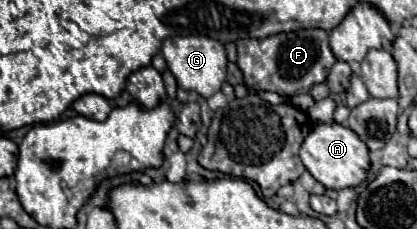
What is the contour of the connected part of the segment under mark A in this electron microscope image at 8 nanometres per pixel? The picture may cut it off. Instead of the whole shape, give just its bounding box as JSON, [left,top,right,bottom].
[299,122,369,190]

